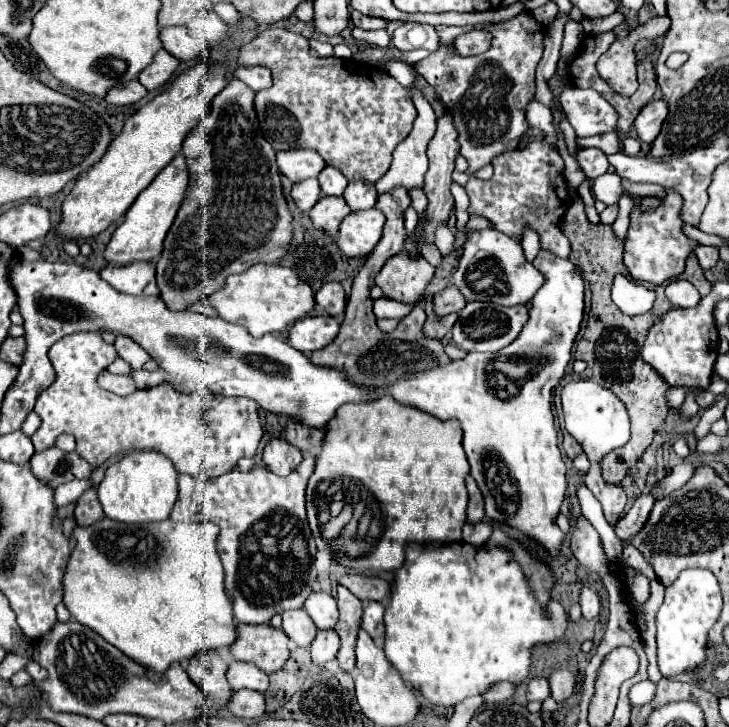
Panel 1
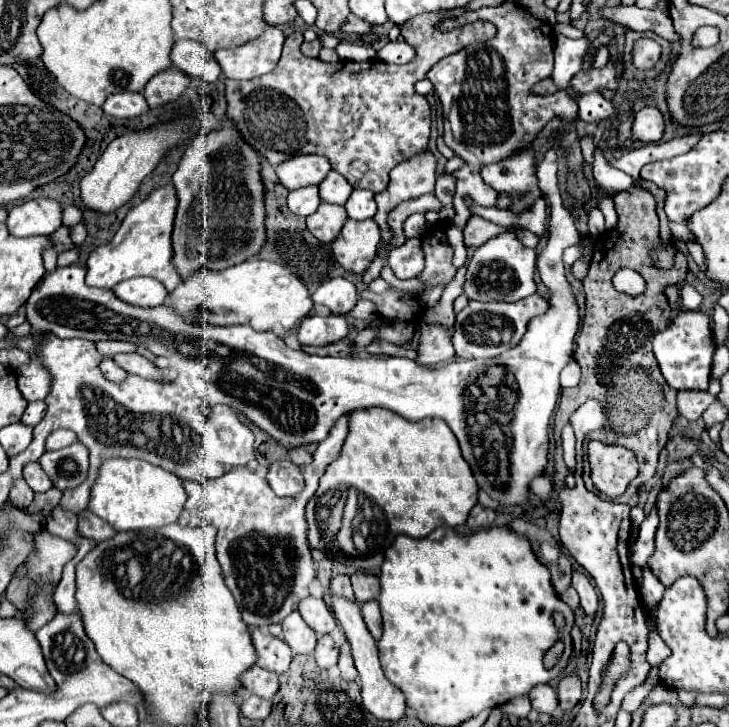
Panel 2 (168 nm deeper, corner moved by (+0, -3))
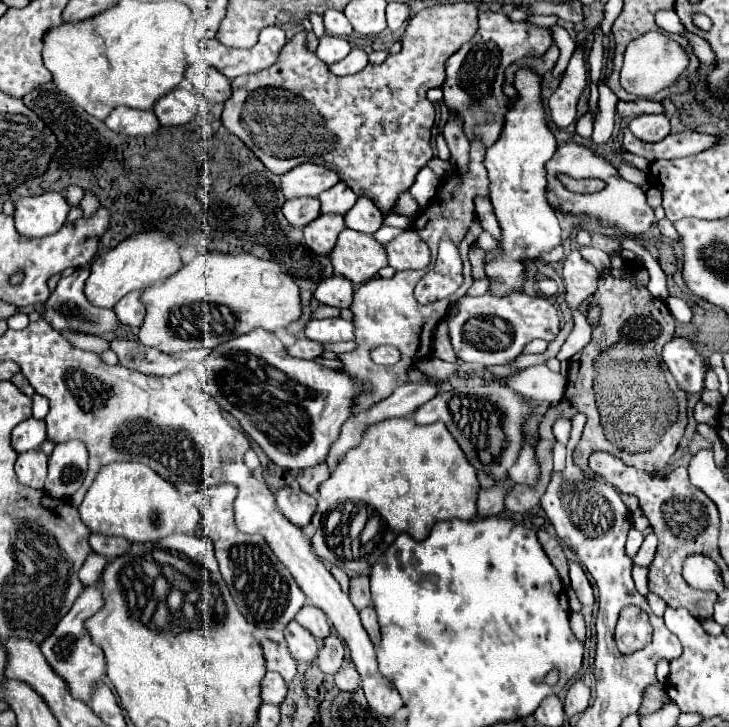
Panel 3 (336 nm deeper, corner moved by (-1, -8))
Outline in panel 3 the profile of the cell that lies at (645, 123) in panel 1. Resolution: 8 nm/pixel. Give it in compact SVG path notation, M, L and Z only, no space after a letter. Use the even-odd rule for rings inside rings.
M642 114L630 120L630 132L644 142L660 142L670 134L670 122L664 114Z

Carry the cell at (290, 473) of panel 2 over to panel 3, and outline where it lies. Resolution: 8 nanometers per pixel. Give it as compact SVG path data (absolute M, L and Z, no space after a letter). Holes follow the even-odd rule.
M284 486L276 492L276 502L282 514L296 526L304 526L310 522L316 510L316 498L300 490L298 486Z

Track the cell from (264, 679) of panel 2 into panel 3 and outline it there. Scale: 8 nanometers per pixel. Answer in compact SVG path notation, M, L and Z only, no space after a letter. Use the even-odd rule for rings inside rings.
M266 672L266 676L262 678L262 692L260 692L262 702L282 704L286 692L288 692L288 688L286 688L286 682L282 680L282 676L276 672Z

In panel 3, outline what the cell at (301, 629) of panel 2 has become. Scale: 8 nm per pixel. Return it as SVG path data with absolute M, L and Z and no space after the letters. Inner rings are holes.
M292 620L292 624L286 626L284 636L286 636L286 642L288 642L290 654L298 662L312 662L316 658L316 652L318 652L316 638L306 628L302 628L296 620Z

